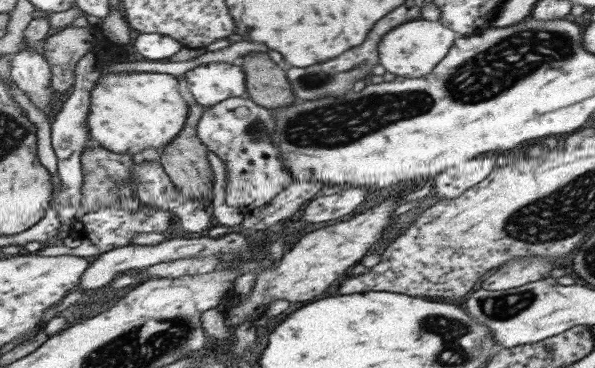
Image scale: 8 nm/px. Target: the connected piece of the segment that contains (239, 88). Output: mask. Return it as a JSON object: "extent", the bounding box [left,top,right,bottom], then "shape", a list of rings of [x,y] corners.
{"extent":[184,62,247,108],"shape":[[[210,62],[192,68],[184,74],[184,80],[195,101],[210,108],[235,97],[247,97],[247,77],[240,63]]]}

